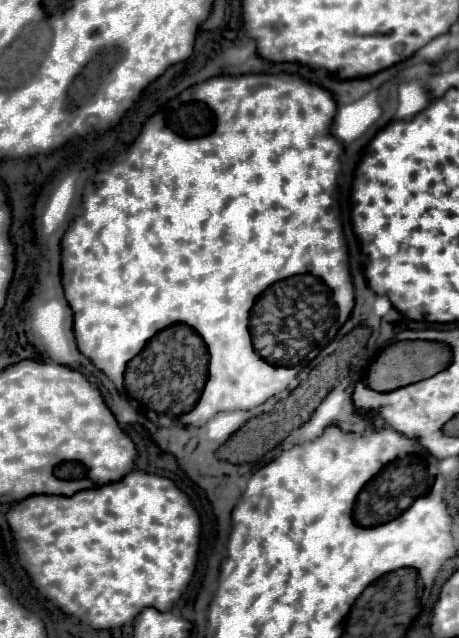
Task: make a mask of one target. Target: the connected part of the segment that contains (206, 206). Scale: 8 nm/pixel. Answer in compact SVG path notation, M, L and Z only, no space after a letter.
M278 73L278 75L218 75L208 81L202 81L178 95L178 99L168 105L166 109L152 115L138 139L129 146L126 158L116 163L110 171L96 177L92 185L84 191L84 215L76 219L76 223L66 231L62 239L62 285L66 299L74 311L74 333L78 349L100 369L104 371L118 390L124 390L124 369L126 363L136 357L148 339L152 339L158 331L174 325L174 323L186 323L194 327L202 339L208 345L210 351L210 365L208 365L208 381L202 391L200 401L196 407L180 417L184 425L202 427L208 419L212 419L220 411L236 411L236 409L254 409L262 403L266 403L270 397L274 397L280 391L286 391L290 381L298 375L302 369L296 367L282 367L282 365L270 365L264 361L252 347L252 337L248 329L248 317L250 309L256 301L256 297L270 287L272 283L286 279L290 275L298 273L312 273L324 279L324 283L334 291L334 301L340 309L340 317L344 317L344 323L348 320L354 308L354 285L352 275L348 267L348 251L342 237L342 223L336 215L332 215L322 199L322 195L332 195L336 187L336 177L340 171L340 155L344 151L344 145L332 135L330 127L336 115L336 101L330 91L302 79L300 75L292 73Z

